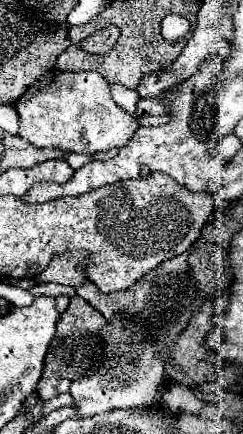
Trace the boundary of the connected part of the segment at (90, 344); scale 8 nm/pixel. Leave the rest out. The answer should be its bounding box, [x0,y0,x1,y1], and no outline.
[37,296,105,400]

